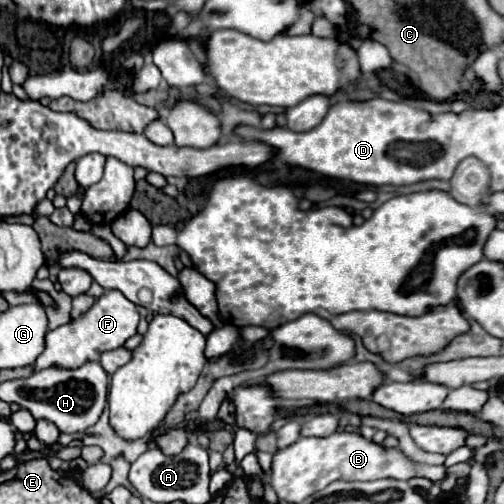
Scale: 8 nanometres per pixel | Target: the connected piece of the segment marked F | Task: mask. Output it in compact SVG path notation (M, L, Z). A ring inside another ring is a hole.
M109 290L105 292L87 314L81 318L47 332L45 336L45 350L35 362L35 370L43 370L49 366L61 366L61 368L79 368L87 360L97 360L103 352L121 348L131 336L137 334L139 326L139 310L137 306L127 300L119 290Z

